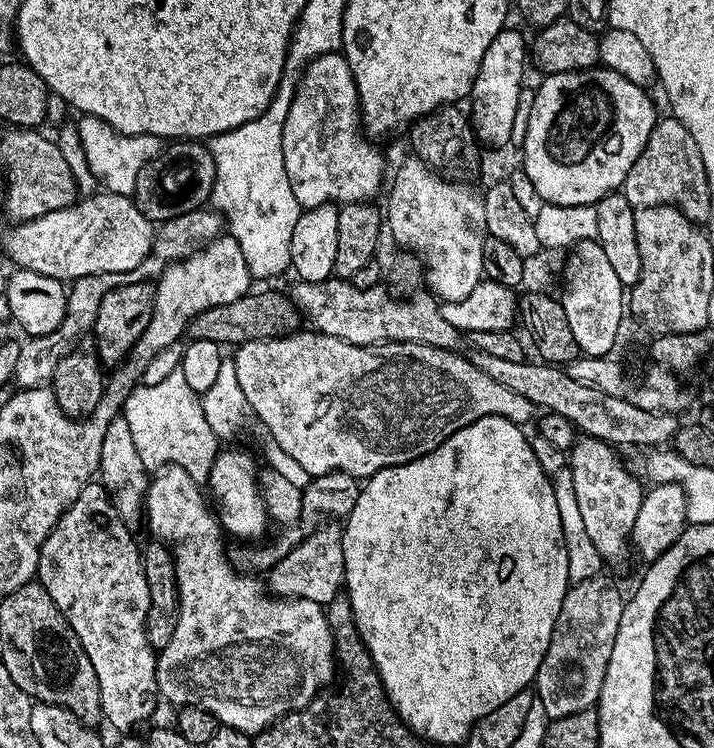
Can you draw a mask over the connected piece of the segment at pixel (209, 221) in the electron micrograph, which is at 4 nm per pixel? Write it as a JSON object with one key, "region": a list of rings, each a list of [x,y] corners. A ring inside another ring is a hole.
{"region":[[[207,207],[197,208],[194,212],[178,214],[178,218],[163,221],[155,229],[152,242],[152,252],[134,270],[129,272],[111,272],[110,274],[84,275],[74,280],[68,288],[66,314],[59,323],[58,330],[48,335],[32,336],[25,339],[21,345],[18,363],[13,372],[13,379],[20,388],[37,388],[47,385],[57,369],[62,358],[73,353],[78,336],[84,331],[88,333],[95,327],[98,309],[106,292],[122,286],[124,283],[138,283],[149,278],[159,277],[160,273],[174,263],[175,260],[185,260],[193,256],[199,248],[216,240],[222,235],[222,217],[219,212]]]}

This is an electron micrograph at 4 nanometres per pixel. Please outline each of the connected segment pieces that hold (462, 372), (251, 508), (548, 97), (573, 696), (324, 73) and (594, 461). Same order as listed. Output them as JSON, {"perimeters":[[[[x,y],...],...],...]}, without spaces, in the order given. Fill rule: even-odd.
{"perimeters":[[[[297,330],[291,336],[275,336],[269,340],[248,340],[235,349],[234,363],[238,374],[238,386],[242,386],[242,394],[246,394],[246,402],[251,415],[253,417],[256,415],[264,423],[264,428],[268,431],[267,435],[270,439],[278,446],[282,446],[282,450],[286,450],[286,454],[290,454],[290,458],[294,458],[294,462],[298,462],[298,466],[302,466],[302,470],[306,470],[306,474],[310,474],[314,478],[317,476],[331,477],[333,474],[337,474],[336,472],[345,472],[343,475],[348,478],[367,478],[383,468],[405,464],[430,454],[430,450],[442,446],[442,442],[446,442],[446,438],[450,438],[450,434],[462,430],[462,426],[470,426],[470,422],[478,422],[478,418],[501,416],[510,422],[524,426],[527,425],[526,422],[532,415],[534,415],[533,417],[537,415],[538,409],[535,404],[530,402],[530,398],[522,398],[522,394],[517,394],[515,390],[509,390],[507,386],[502,386],[502,382],[494,382],[494,378],[490,378],[490,374],[482,374],[482,370],[478,370],[478,366],[474,366],[467,355],[460,356],[459,351],[447,352],[425,344],[358,346],[333,336],[319,335],[312,330],[304,331]]],[[[227,448],[216,453],[216,461],[208,475],[206,488],[210,493],[210,500],[214,505],[221,529],[229,537],[256,540],[267,530],[268,524],[270,525],[268,507],[264,504],[264,496],[260,493],[258,460],[256,464],[255,458],[240,448]]],[[[597,66],[583,72],[553,72],[545,75],[536,90],[534,106],[522,143],[524,162],[522,168],[529,175],[534,188],[546,204],[566,206],[596,205],[603,196],[623,189],[634,162],[646,146],[658,119],[649,93],[638,87],[630,78],[622,78],[614,70]]],[[[606,574],[592,576],[569,587],[562,602],[562,610],[558,610],[558,622],[554,622],[554,634],[550,638],[546,658],[542,658],[542,666],[534,681],[535,696],[542,700],[549,721],[578,714],[587,708],[595,709],[596,702],[600,699],[602,682],[606,678],[606,666],[610,666],[614,640],[618,638],[618,626],[622,626],[625,603],[625,593],[620,593],[619,586]]],[[[340,52],[315,56],[302,75],[300,84],[298,80],[295,85],[282,132],[282,156],[294,198],[304,210],[323,204],[343,206],[375,201],[380,187],[382,192],[386,184],[384,156],[362,131],[356,83],[348,59]]],[[[581,435],[570,449],[570,467],[582,521],[608,568],[622,567],[627,562],[628,555],[630,557],[633,555],[634,521],[638,519],[638,510],[642,510],[646,491],[645,485],[640,485],[641,477],[639,475],[636,477],[620,461],[620,456],[616,452],[619,451],[604,440],[585,435]]]]}

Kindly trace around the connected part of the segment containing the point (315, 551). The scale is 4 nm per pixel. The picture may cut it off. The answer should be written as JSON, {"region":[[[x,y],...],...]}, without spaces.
{"region":[[[324,522],[309,531],[301,544],[294,545],[288,553],[285,551],[280,560],[272,565],[267,573],[268,584],[273,588],[271,591],[280,598],[309,600],[321,606],[328,605],[335,596],[341,595],[346,584],[342,554],[343,537],[341,525],[336,522]]]}

